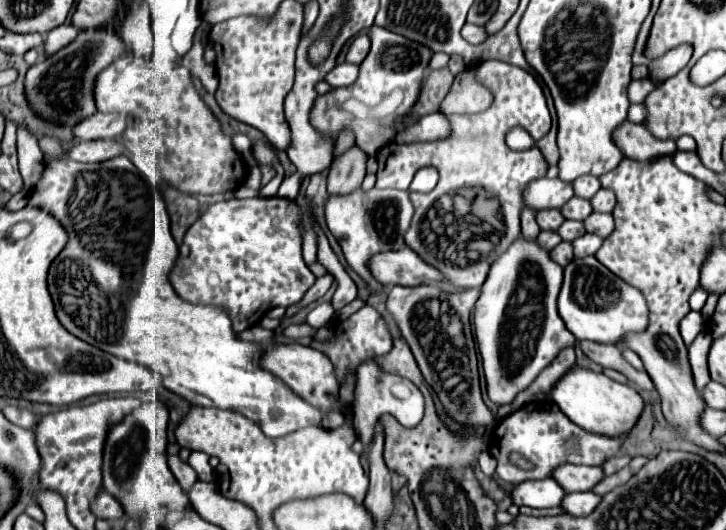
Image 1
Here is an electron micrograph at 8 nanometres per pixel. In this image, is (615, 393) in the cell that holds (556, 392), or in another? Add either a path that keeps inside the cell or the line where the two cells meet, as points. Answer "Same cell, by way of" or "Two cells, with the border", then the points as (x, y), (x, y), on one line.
Same cell, by way of (588, 399)

